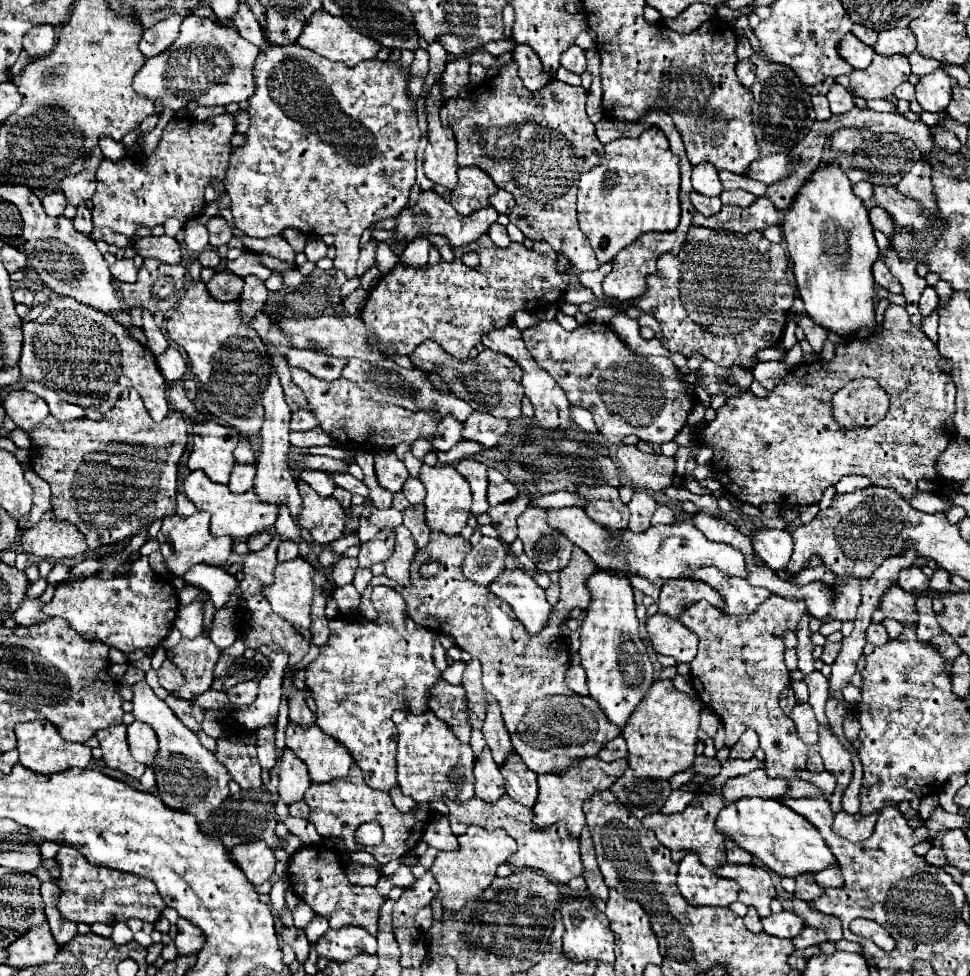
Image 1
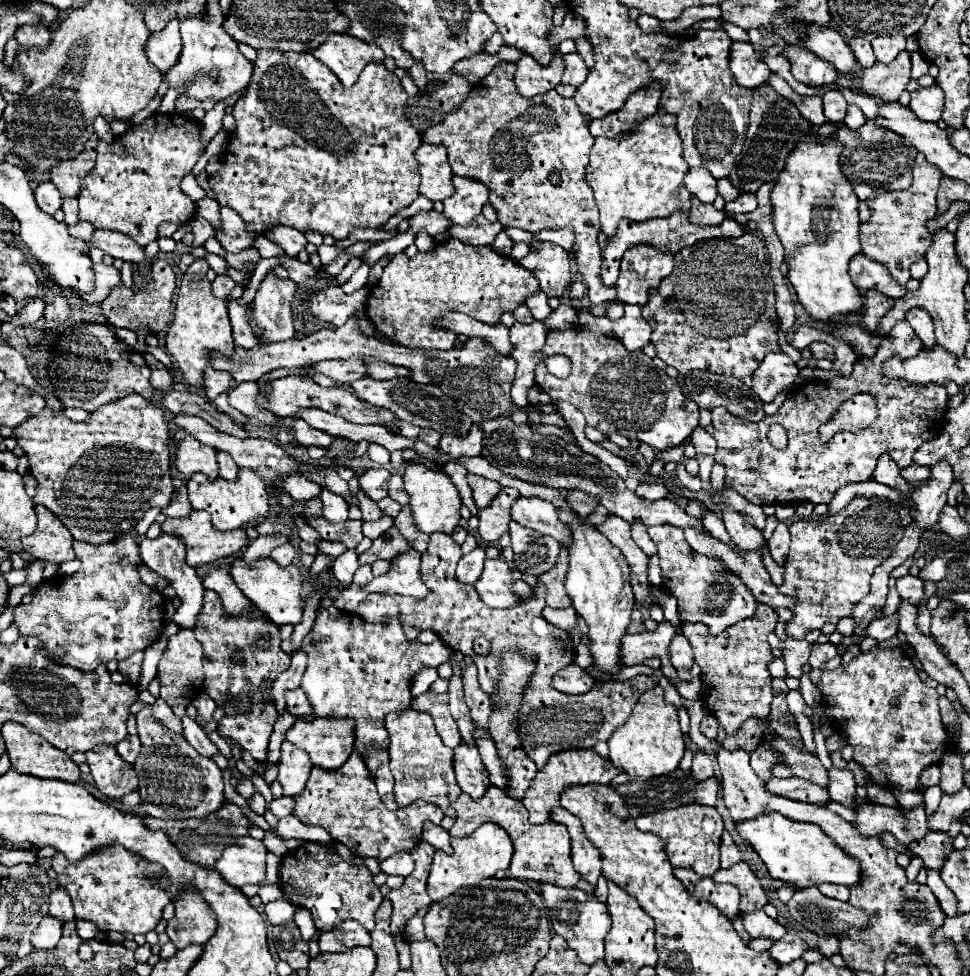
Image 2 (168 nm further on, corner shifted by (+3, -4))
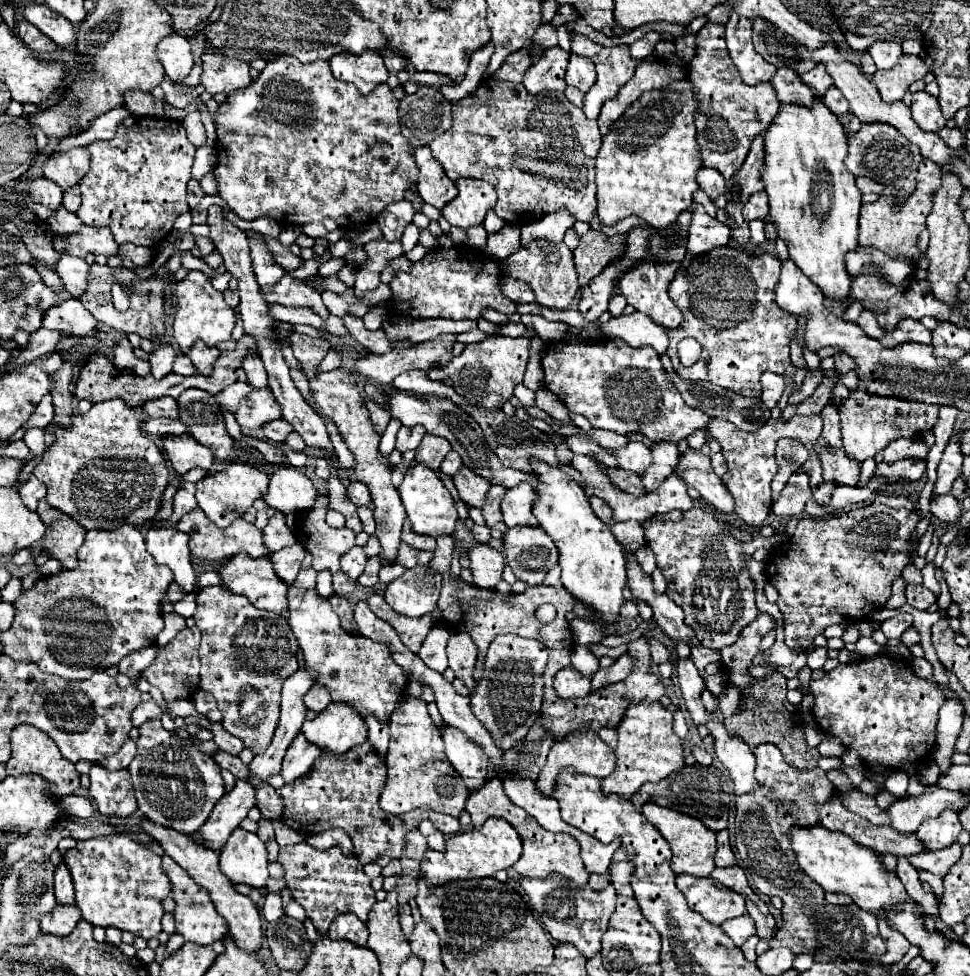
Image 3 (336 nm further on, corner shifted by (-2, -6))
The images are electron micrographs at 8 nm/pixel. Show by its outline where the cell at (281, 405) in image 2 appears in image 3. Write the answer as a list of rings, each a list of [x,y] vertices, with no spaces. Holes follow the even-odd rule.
[[[251,391],[235,411],[235,419],[241,427],[259,427],[279,417],[281,407],[277,407],[271,391]]]

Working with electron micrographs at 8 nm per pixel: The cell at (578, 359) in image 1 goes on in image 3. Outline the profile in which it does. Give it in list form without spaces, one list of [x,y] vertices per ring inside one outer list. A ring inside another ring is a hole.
[[[621,339],[597,343],[557,341],[547,347],[541,363],[547,389],[571,411],[587,417],[595,429],[609,429],[621,435],[639,431],[651,441],[669,439],[671,443],[697,429],[709,429],[709,415],[685,405],[653,347],[629,347]]]

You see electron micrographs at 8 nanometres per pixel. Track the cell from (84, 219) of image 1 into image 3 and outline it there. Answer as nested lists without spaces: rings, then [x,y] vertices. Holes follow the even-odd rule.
[[[69,187],[65,193],[63,193],[63,207],[71,213],[77,211],[77,207],[81,205],[81,195],[79,195],[79,187]]]

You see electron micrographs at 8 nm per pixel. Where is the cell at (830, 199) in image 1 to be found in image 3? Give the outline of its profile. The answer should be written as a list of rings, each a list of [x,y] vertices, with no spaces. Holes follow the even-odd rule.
[[[817,93],[811,107],[781,103],[777,117],[765,133],[765,159],[761,177],[769,195],[769,219],[777,223],[777,233],[787,243],[789,259],[823,291],[827,299],[833,301],[845,301],[849,297],[851,277],[845,269],[845,253],[857,247],[857,219],[861,209],[861,191],[855,185],[855,175],[851,175],[843,163],[845,155],[845,129]]]

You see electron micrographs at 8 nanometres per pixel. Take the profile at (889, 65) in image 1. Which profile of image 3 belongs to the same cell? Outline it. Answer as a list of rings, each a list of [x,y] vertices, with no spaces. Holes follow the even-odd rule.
[[[901,55],[899,63],[889,71],[875,71],[873,81],[885,103],[899,101],[909,85],[917,79],[923,79],[929,73],[929,67],[919,55]]]

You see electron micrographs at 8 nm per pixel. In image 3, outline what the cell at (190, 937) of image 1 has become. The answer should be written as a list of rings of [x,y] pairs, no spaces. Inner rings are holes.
[[[167,855],[161,857],[161,865],[163,865],[165,875],[171,881],[173,899],[175,899],[175,911],[173,911],[175,913],[175,925],[177,925],[177,931],[183,935],[183,939],[199,943],[199,945],[211,945],[217,939],[223,939],[227,935],[227,923],[215,911],[215,907],[209,899],[209,893],[203,887],[199,887],[197,883],[193,883],[193,879],[189,879],[189,875],[181,867],[177,867],[177,863],[173,863],[173,859],[169,859]]]

